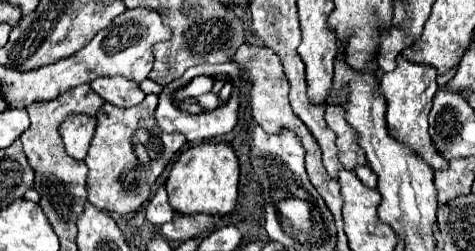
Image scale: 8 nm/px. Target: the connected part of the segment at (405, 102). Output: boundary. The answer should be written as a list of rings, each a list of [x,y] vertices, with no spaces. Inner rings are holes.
[[[398,56],[396,70],[382,74],[378,78],[378,88],[386,100],[388,134],[396,142],[412,148],[432,170],[446,170],[448,162],[442,156],[438,156],[438,152],[432,148],[432,140],[428,136],[428,114],[432,108],[432,98],[438,90],[436,72],[432,72],[432,68],[428,68],[428,66],[412,64],[412,62],[404,60],[402,56]]]

